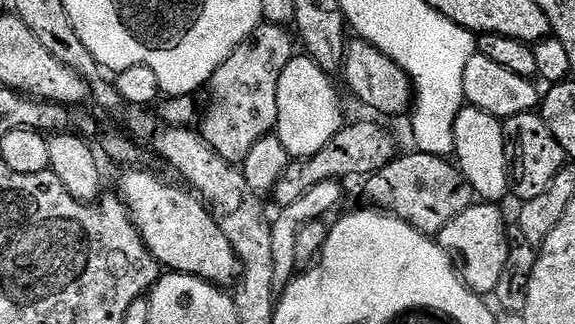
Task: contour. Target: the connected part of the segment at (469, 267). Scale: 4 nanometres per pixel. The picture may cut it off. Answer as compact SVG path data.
M497 204L468 206L435 236L441 251L452 260L457 274L464 280L467 289L474 294L492 295L499 284L499 276L503 276L503 268L507 264L511 234L505 231L505 218L501 215L501 208Z

